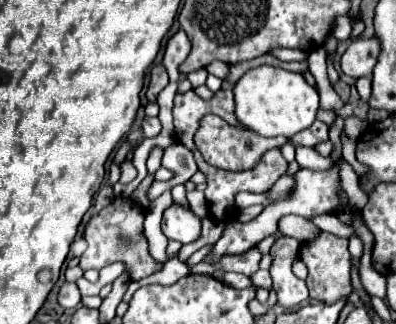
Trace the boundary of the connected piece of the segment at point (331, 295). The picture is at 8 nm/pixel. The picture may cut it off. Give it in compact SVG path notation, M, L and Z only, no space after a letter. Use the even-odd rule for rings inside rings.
M321 231L315 239L299 243L297 255L309 269L307 289L309 289L311 299L321 301L321 303L331 303L331 301L337 301L339 297L347 297L353 291L351 289L351 277L349 277L351 255L349 255L349 249L347 249L347 239L331 235L327 231Z

